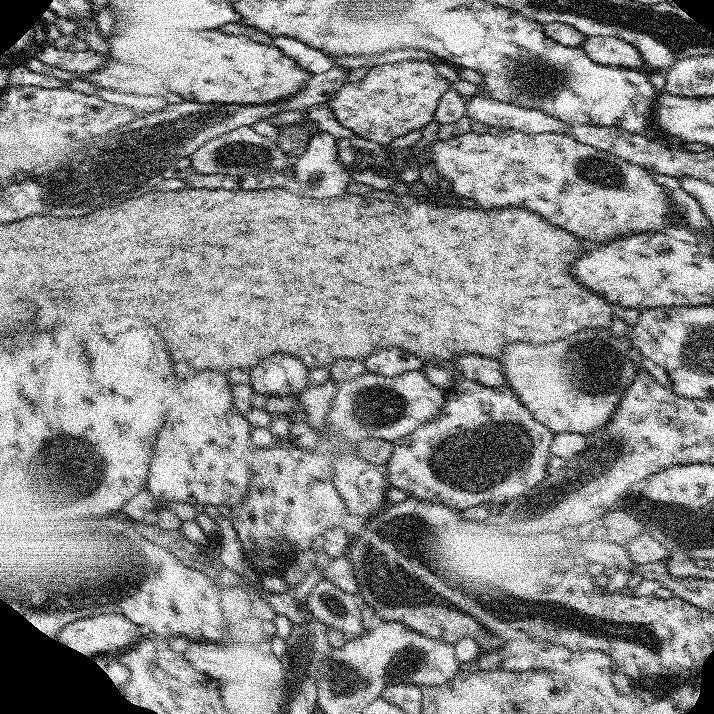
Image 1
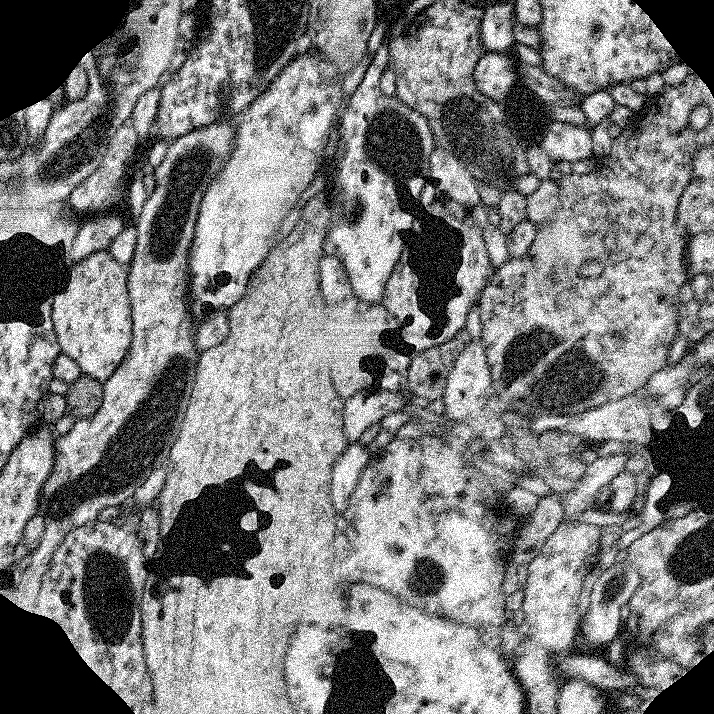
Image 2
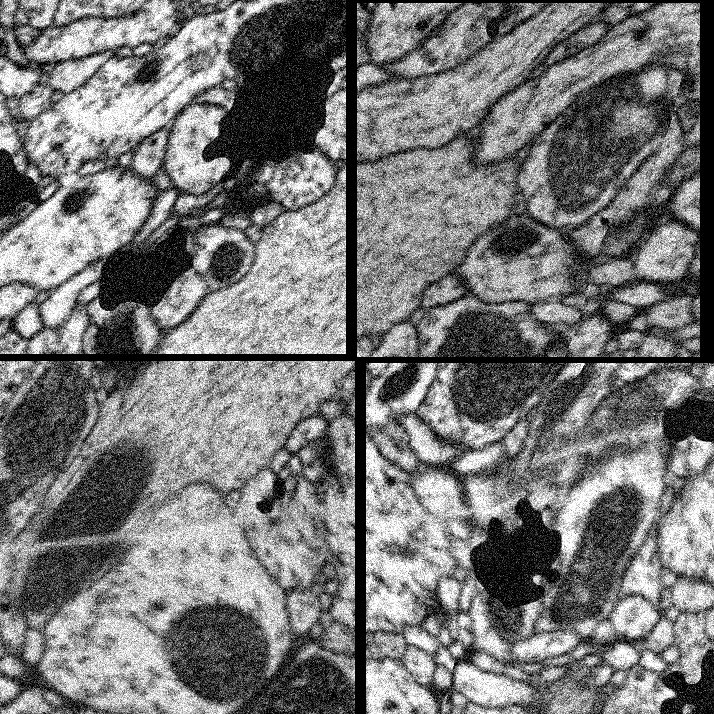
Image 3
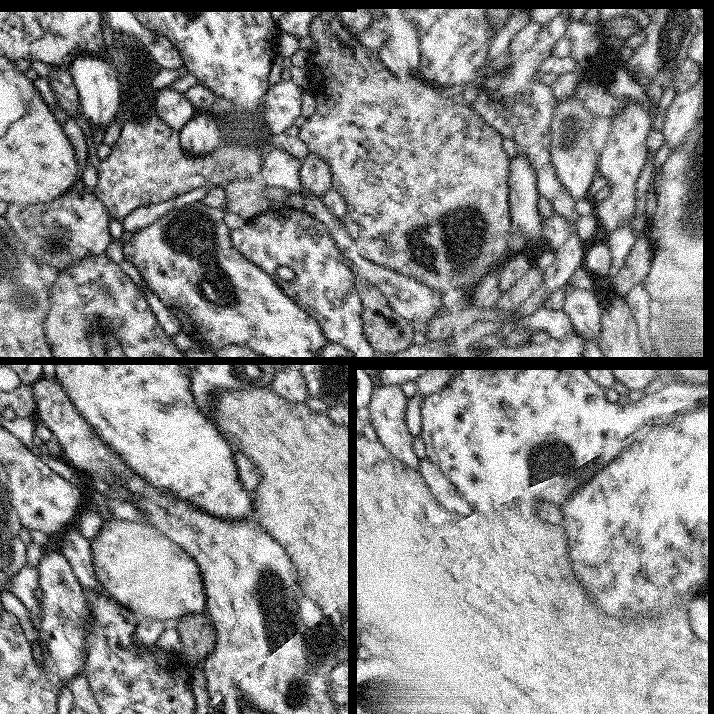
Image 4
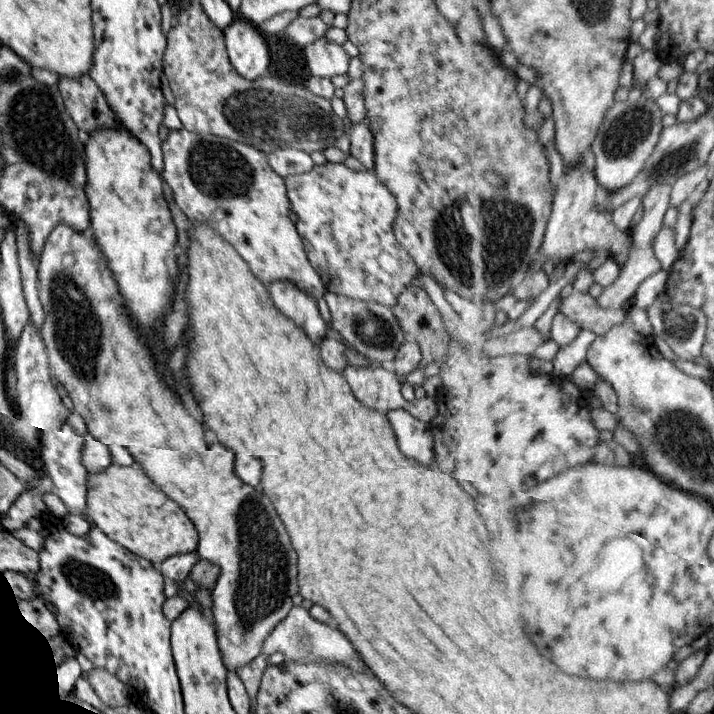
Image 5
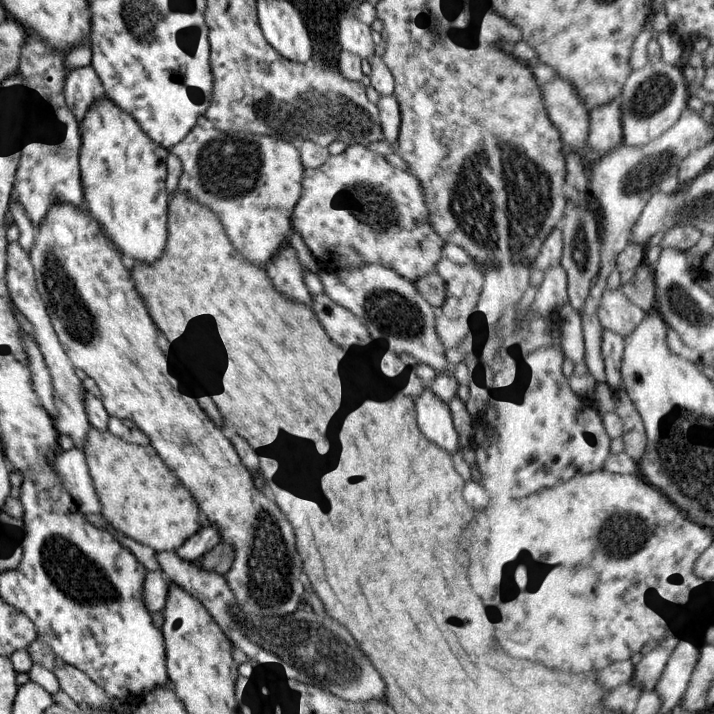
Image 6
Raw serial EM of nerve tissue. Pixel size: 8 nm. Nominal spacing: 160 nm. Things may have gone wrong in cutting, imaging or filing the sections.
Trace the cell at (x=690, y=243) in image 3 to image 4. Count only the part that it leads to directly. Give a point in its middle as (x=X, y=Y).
(x=198, y=136)

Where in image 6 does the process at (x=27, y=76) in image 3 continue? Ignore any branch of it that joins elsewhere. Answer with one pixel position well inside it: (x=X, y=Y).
(x=31, y=700)

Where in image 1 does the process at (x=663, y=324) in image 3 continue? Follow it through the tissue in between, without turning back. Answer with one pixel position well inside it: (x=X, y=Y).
(x=623, y=528)

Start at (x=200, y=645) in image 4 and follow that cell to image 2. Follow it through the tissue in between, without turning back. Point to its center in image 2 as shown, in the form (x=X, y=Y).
(x=84, y=394)

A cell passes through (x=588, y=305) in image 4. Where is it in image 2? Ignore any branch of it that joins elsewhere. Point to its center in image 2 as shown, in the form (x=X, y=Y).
(x=602, y=472)

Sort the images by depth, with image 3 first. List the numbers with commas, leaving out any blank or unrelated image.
3, 1, 6, 5, 2, 4

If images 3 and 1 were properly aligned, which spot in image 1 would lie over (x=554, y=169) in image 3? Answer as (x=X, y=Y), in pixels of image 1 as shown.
(x=672, y=349)

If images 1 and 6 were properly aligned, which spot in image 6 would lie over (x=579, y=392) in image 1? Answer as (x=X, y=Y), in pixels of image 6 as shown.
(x=262, y=158)

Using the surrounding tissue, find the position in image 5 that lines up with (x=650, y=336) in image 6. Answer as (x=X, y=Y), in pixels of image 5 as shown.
(x=626, y=335)

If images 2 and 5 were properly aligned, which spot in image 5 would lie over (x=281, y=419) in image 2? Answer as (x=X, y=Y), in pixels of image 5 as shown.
(x=364, y=482)

